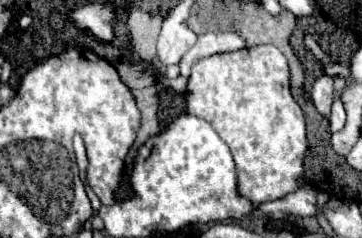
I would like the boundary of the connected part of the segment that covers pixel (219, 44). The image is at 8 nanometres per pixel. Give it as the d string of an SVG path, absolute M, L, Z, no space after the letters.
M204 33L198 35L196 45L182 57L180 61L180 75L190 77L190 67L200 61L202 57L214 55L214 53L228 53L228 51L238 51L244 49L244 41L236 33Z

